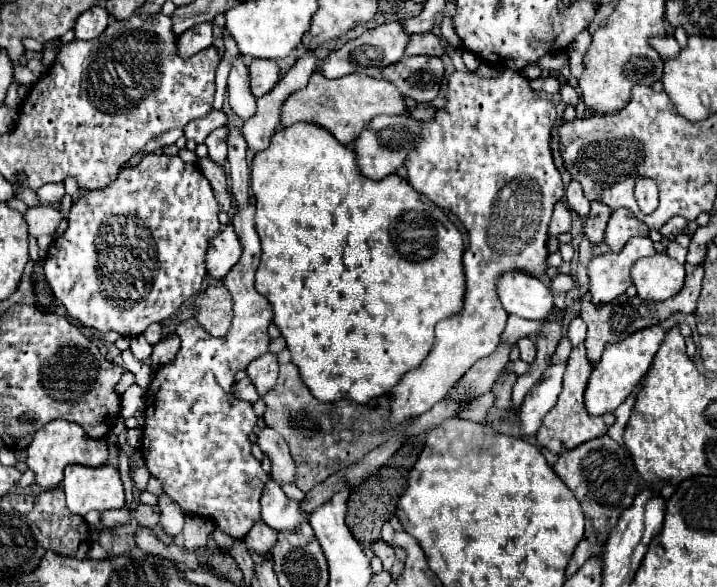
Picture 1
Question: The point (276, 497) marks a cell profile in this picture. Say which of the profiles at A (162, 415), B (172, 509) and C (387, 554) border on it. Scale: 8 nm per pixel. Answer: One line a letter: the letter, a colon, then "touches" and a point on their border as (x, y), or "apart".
A: touches (263, 489)
B: apart
C: apart

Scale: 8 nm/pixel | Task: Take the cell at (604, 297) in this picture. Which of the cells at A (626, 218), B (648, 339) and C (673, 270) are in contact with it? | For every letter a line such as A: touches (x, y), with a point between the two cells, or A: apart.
A: touches (627, 241)
B: apart
C: touches (634, 263)

